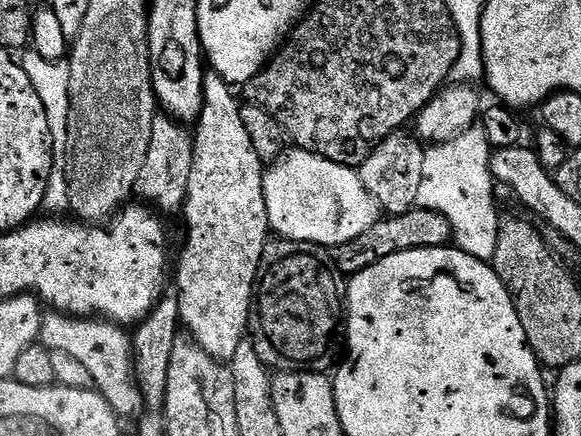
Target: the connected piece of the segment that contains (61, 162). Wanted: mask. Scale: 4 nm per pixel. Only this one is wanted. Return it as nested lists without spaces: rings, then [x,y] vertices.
[[[34,50],[24,51],[21,63],[25,74],[29,74],[29,82],[33,82],[33,90],[37,90],[37,98],[41,98],[41,106],[45,106],[45,118],[49,118],[49,134],[53,138],[53,170],[49,174],[49,186],[45,190],[42,211],[47,214],[63,214],[71,206],[69,178],[67,177],[69,106],[71,105],[69,102],[69,70],[71,66],[66,59],[50,61]]]

